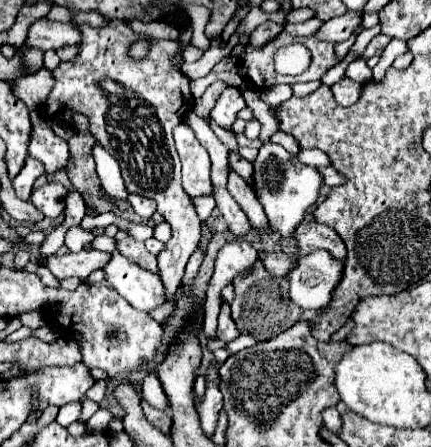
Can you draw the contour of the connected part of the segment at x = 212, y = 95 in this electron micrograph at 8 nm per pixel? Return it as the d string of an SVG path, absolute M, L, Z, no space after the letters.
M213 82L213 84L205 90L205 94L195 102L193 112L195 112L199 118L203 118L205 122L211 122L211 110L213 110L217 98L221 96L221 92L223 92L225 88L227 88L225 82Z

